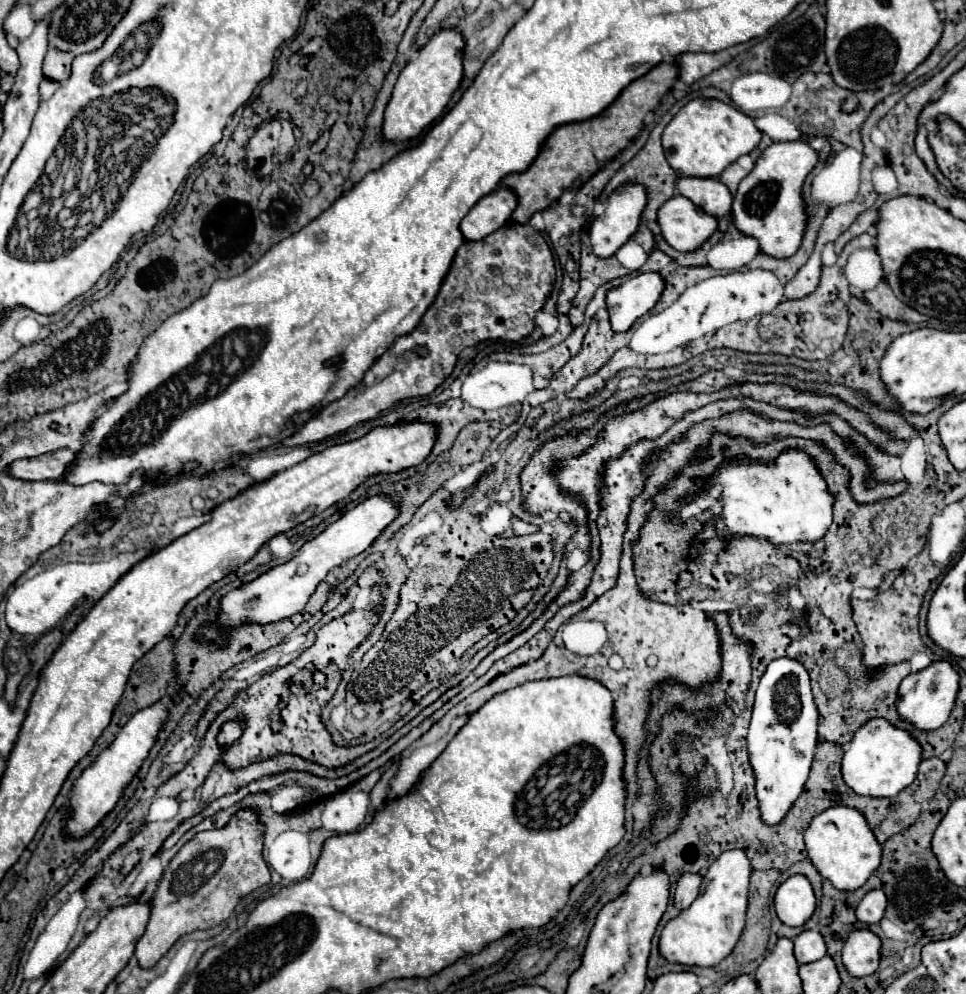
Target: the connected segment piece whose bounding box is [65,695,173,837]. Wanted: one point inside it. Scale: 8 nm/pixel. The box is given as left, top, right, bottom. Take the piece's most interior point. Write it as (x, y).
(96, 792)

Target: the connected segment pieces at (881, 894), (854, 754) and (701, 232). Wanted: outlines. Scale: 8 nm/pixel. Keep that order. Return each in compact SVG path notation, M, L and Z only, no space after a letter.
M873 889L869 891L859 907L857 907L857 919L861 923L879 923L885 915L885 909L887 909L887 897L885 897L885 891L883 889Z
M875 717L857 729L853 741L849 741L843 755L841 773L845 783L859 795L895 797L901 789L909 787L915 781L921 761L923 747L917 739L911 737L909 731L889 725L889 721L883 717Z
M675 195L661 205L657 223L663 239L683 253L697 249L717 229L715 217L697 209L697 205L681 195Z

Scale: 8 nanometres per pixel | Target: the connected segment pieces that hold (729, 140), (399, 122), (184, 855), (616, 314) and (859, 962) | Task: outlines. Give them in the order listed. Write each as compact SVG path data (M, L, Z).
M693 99L681 111L671 119L671 123L663 131L663 149L669 165L679 173L687 177L717 177L727 165L737 161L737 157L753 151L757 143L761 141L761 131L753 125L753 119L735 109L733 105L727 105L719 99Z
M443 29L433 35L429 43L419 51L419 57L409 61L401 71L393 97L385 109L383 137L389 141L403 141L417 137L425 127L433 125L447 107L453 91L463 79L463 47L465 39L457 29Z
M247 807L233 813L225 827L197 833L185 843L171 859L153 895L147 931L135 947L135 957L141 967L153 967L179 937L223 923L245 895L271 881L269 865L263 859L263 835L265 823L261 821L259 809Z
M641 273L607 293L607 311L613 331L627 331L641 315L653 309L665 283L659 273Z
M869 929L851 931L843 947L843 965L853 977L875 973L881 961L881 939Z

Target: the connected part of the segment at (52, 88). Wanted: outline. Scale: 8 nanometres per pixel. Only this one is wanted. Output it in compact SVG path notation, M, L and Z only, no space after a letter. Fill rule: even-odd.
M43 79L41 81L41 85L39 85L39 93L41 93L41 99L45 101L45 99L49 99L57 89L61 87L61 83L57 83L57 81L51 81L51 79Z

